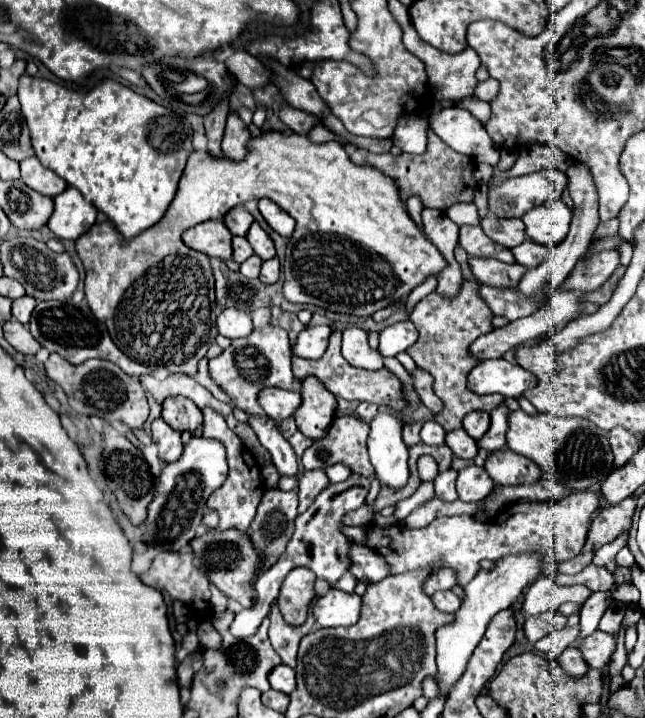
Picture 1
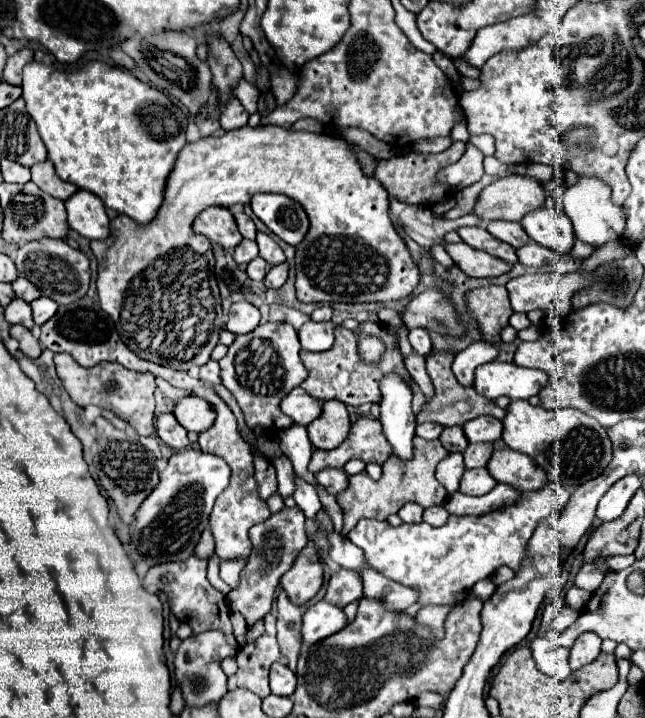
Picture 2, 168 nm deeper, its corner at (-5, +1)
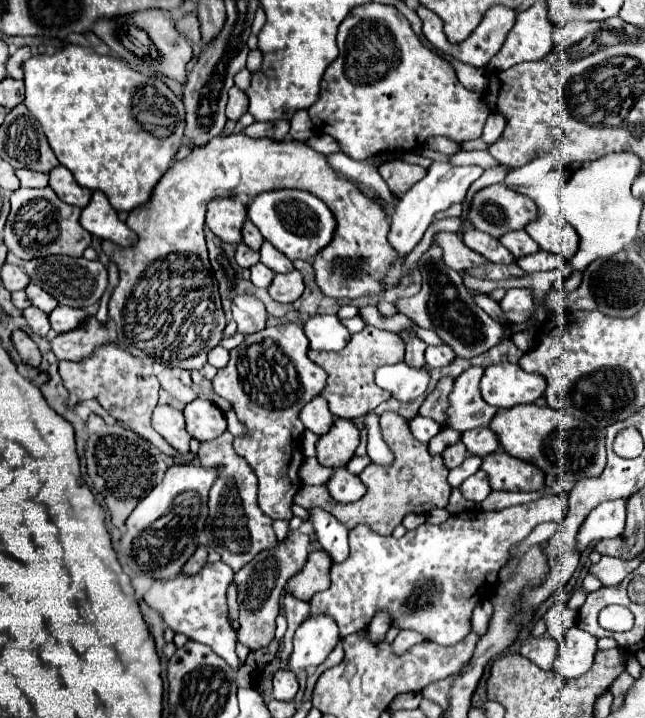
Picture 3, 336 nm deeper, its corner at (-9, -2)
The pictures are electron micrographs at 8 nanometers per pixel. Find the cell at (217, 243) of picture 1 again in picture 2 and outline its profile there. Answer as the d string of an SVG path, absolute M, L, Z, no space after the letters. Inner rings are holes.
M223 206L205 208L195 218L193 228L195 228L195 232L207 236L211 242L221 244L225 250L233 250L243 240L243 236L237 230L231 210L227 210Z

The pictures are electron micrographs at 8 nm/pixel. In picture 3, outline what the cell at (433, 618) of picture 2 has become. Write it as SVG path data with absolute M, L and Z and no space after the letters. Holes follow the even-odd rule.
M405 629L405 631L401 631L397 637L395 637L395 641L393 641L393 651L397 653L397 655L401 655L403 651L407 651L411 645L415 645L415 643L423 643L423 641L427 641L421 633L417 633L417 631L413 631L413 629Z

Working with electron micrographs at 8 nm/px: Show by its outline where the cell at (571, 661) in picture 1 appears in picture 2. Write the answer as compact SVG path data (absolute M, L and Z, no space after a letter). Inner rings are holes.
M537 636L531 640L529 644L531 648L531 654L533 654L533 660L537 664L537 668L555 678L555 680L565 680L569 674L571 674L571 668L569 668L569 650L555 644L553 640L547 640L545 636Z

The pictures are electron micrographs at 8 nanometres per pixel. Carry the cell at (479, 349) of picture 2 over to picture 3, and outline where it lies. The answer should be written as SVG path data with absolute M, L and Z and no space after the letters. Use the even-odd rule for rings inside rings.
M475 365L463 371L455 379L455 389L451 391L451 397L449 397L447 425L455 427L461 433L467 429L491 423L491 419L499 411L497 407L491 407L489 403L483 401L481 391L479 391L481 375L483 375L483 367Z

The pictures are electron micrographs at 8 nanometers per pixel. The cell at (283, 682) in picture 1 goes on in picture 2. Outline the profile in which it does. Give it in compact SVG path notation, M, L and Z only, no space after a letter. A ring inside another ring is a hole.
M275 662L271 666L271 694L279 696L291 696L295 692L295 674L281 662Z

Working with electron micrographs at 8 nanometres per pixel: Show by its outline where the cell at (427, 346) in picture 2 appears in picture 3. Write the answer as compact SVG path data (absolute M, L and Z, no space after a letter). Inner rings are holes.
M429 345L425 349L425 361L429 367L443 367L453 361L455 353L447 345Z

